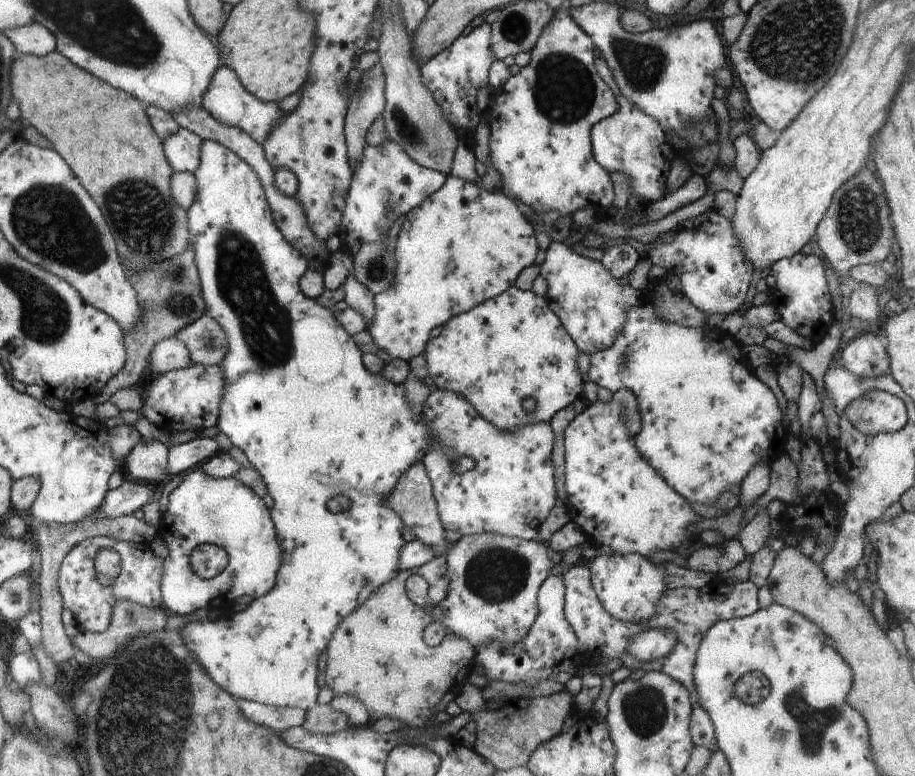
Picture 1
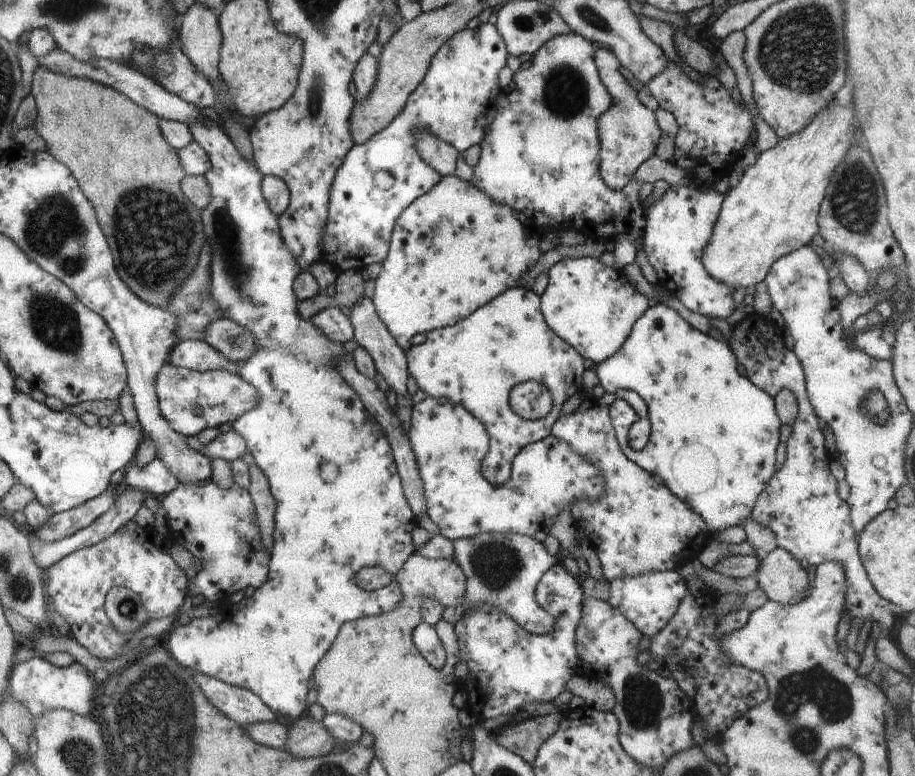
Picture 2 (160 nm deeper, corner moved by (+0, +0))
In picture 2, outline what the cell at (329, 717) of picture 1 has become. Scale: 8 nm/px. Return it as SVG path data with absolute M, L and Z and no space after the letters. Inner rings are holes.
M305 714L289 725L284 750L296 758L313 758L331 753L336 742L322 720L312 720Z

